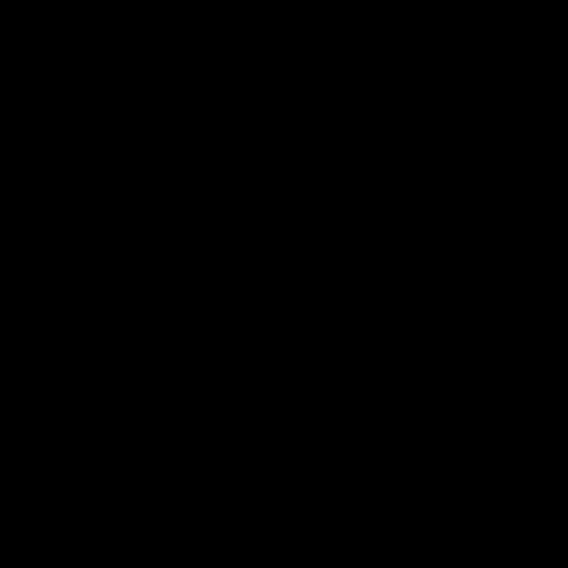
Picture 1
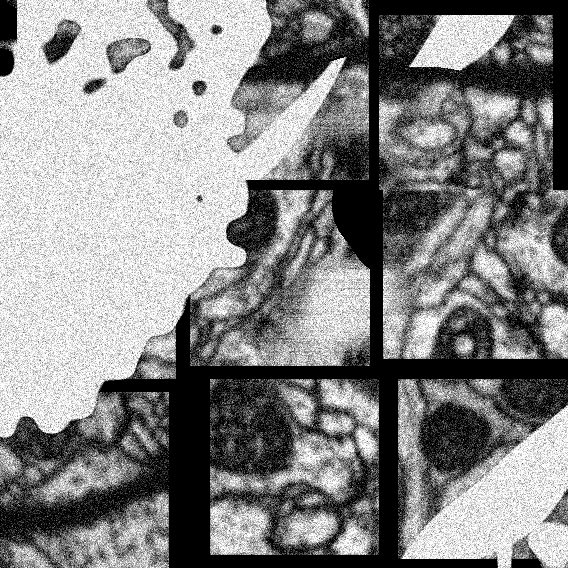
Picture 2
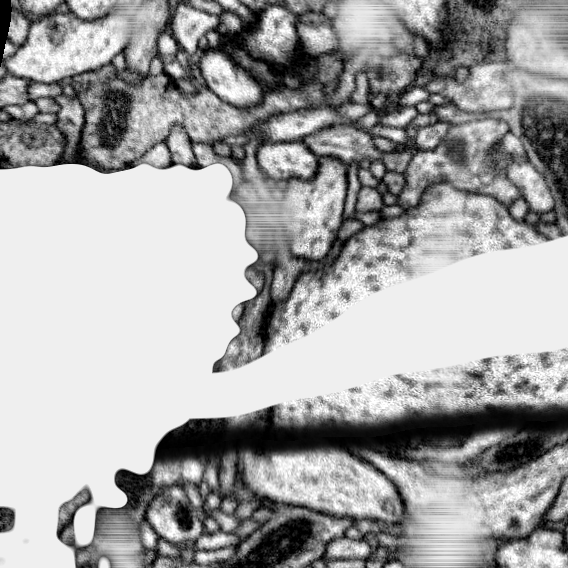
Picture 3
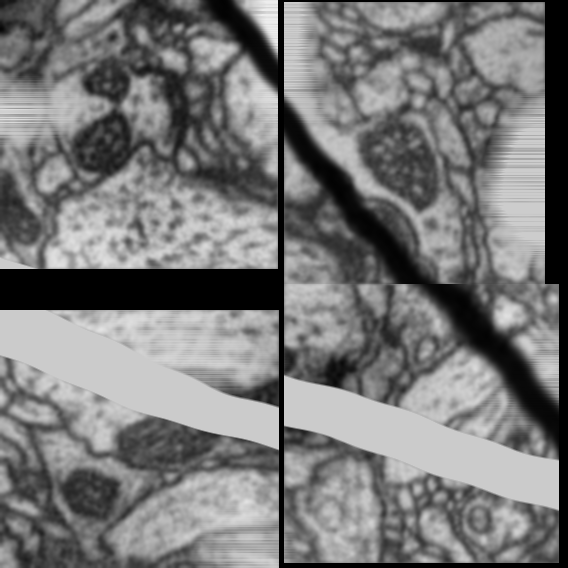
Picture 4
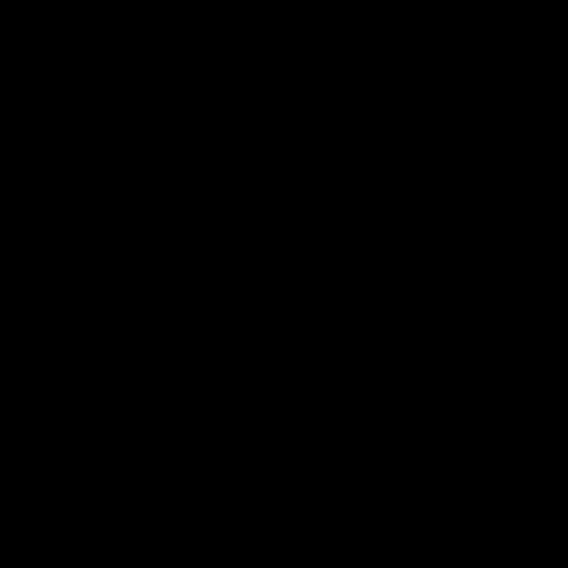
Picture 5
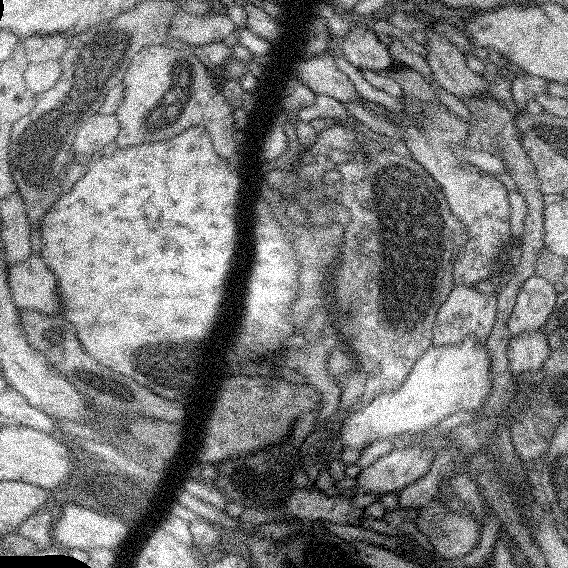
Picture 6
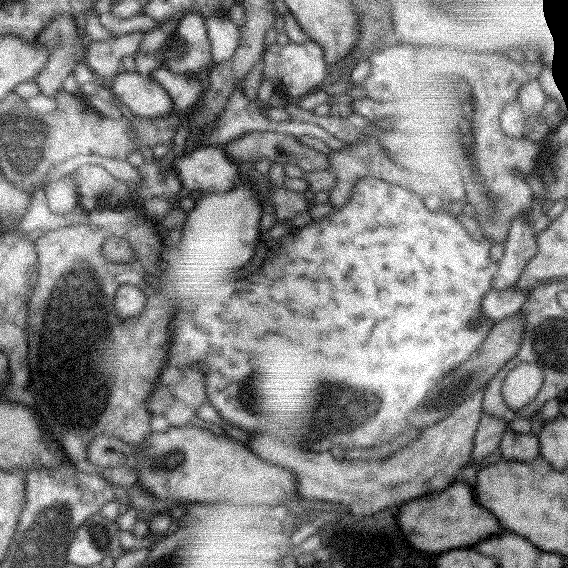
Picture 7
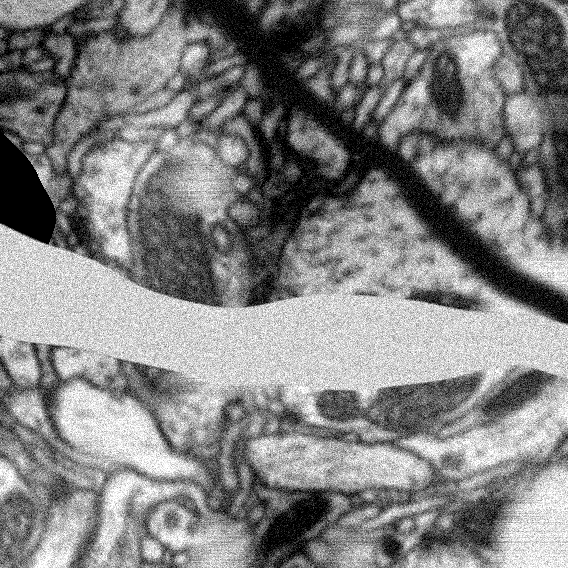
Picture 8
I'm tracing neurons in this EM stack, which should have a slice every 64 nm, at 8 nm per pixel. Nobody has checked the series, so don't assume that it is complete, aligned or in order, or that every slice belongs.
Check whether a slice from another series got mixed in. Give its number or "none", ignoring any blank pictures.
none

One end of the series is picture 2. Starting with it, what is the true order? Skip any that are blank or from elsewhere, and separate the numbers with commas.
2, 4, 6, 8, 3, 7

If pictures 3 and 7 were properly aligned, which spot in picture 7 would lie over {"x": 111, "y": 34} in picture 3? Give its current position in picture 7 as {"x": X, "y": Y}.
{"x": 3, "y": 66}

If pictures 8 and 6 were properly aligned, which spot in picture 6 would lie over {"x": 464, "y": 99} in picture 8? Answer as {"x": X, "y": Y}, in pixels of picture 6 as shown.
{"x": 157, "y": 110}

